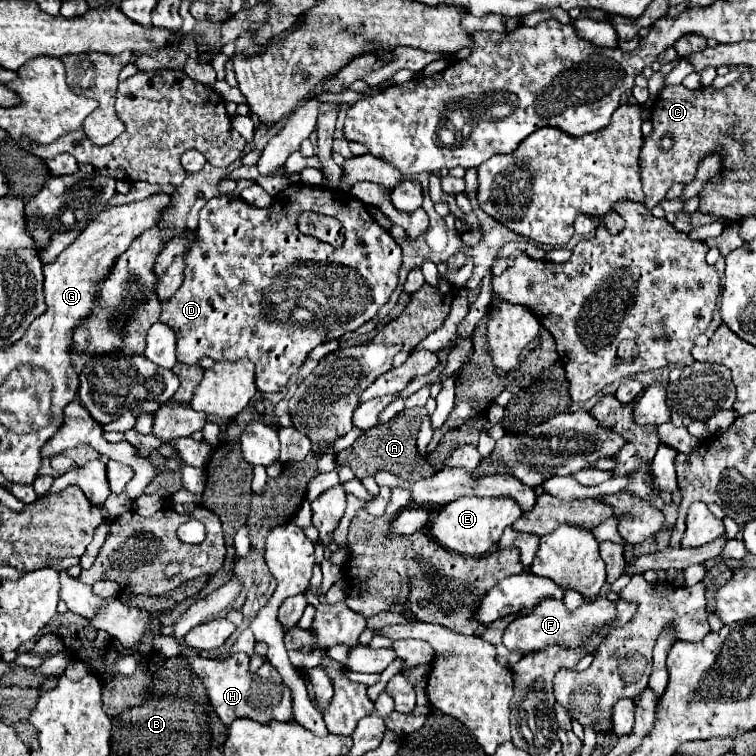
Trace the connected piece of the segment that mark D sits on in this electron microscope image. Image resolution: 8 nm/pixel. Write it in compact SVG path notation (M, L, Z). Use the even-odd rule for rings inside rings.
M290 184L288 188L284 188L280 194L276 194L274 204L268 208L256 208L246 204L240 196L234 194L222 194L216 196L212 200L206 202L206 206L200 210L200 224L196 228L196 240L192 242L192 246L186 250L184 254L184 282L182 286L176 290L176 294L162 304L162 314L160 314L160 322L170 326L176 334L176 358L182 364L196 364L200 358L210 356L212 360L240 360L240 358L248 358L254 362L256 366L256 388L260 392L280 392L290 376L306 362L308 354L318 346L324 344L328 340L336 340L340 336L344 336L346 332L354 332L356 328L360 328L364 322L372 320L378 310L390 300L390 294L394 292L396 284L398 284L398 270L400 270L400 246L394 242L394 238L376 224L376 220L370 216L368 208L364 202L360 202L358 198L354 198L348 192L336 190L336 188L326 188L326 186L308 186L308 184ZM302 212L316 212L316 214L326 214L332 216L336 220L342 222L344 230L346 230L346 240L342 244L342 248L332 248L330 244L324 244L316 238L308 238L298 230L298 216Z

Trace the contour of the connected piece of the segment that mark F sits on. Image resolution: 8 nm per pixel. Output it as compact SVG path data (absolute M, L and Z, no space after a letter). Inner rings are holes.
M606 598L586 600L576 612L568 612L564 602L544 600L536 606L536 610L528 616L516 618L504 632L504 646L508 650L522 652L522 656L544 650L548 646L564 646L570 644L570 636L592 636L596 630L616 620L616 606Z

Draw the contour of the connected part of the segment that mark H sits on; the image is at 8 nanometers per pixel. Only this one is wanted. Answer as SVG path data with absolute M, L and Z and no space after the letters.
M184 646L184 658L188 658L192 672L196 672L198 678L202 678L210 704L218 718L228 726L236 718L248 718L252 716L254 722L292 722L294 720L294 710L292 710L292 692L290 688L282 682L278 670L270 664L264 662L260 670L254 674L248 672L248 656L246 654L230 654L224 660L208 660L198 654L194 654L190 648Z

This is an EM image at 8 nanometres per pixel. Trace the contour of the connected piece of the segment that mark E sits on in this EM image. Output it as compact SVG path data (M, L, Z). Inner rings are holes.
M462 496L438 508L436 516L428 522L428 534L446 550L458 552L462 556L484 556L496 546L506 526L516 522L520 514L522 514L520 506L516 506L516 502L510 502L510 498Z

